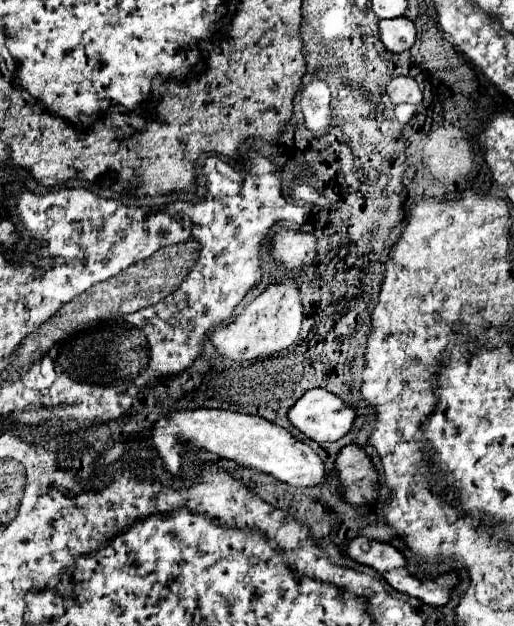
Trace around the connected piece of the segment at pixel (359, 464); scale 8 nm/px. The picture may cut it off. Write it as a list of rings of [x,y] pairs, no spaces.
[[[345,446],[335,460],[339,470],[339,480],[343,484],[343,498],[351,504],[369,504],[379,498],[377,480],[379,474],[369,458],[369,454],[357,446]]]

